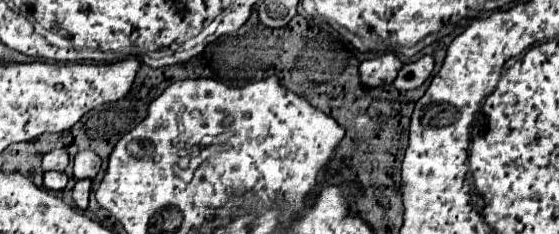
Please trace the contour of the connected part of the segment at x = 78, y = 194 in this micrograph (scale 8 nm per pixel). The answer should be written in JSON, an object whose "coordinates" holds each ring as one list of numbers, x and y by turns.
{"coordinates":[[79,180,79,182,73,186,73,202,75,202,81,210,87,208,89,192,91,192,91,180]]}

